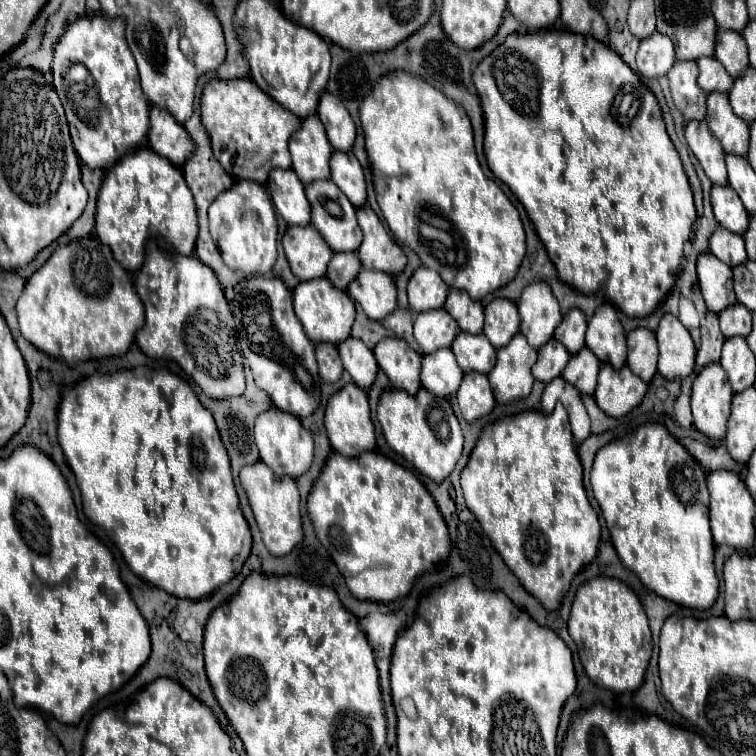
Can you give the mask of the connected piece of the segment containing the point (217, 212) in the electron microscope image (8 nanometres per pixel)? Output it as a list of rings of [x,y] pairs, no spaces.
[[[237,181],[219,195],[209,209],[209,229],[227,267],[253,275],[269,275],[277,261],[277,217],[273,203],[263,185],[253,181]]]

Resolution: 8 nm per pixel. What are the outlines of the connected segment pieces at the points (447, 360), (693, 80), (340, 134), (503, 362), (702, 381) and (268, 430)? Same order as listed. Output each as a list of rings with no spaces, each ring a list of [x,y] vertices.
[[[439,349],[423,357],[421,383],[429,393],[437,397],[451,397],[457,393],[461,379],[463,371],[459,369],[451,349]]]
[[[675,61],[667,73],[675,107],[683,113],[685,121],[701,121],[707,115],[707,93],[697,87],[697,63]]]
[[[325,91],[321,95],[317,113],[327,129],[331,147],[335,151],[351,151],[357,131],[355,131],[355,123],[351,119],[349,111],[345,109],[345,105],[337,97],[333,97],[329,91]]]
[[[517,333],[503,349],[497,351],[497,363],[487,375],[497,403],[521,401],[531,393],[535,381],[531,367],[535,361],[537,351],[521,333]]]
[[[719,363],[703,367],[693,381],[691,409],[695,427],[711,439],[723,439],[731,415],[733,389]]]
[[[269,409],[265,413],[261,413],[255,421],[255,443],[259,447],[259,455],[261,461],[273,469],[273,473],[279,475],[289,475],[289,477],[299,477],[303,475],[311,463],[313,463],[313,437],[307,429],[303,429],[301,421],[297,417],[293,417],[291,413],[283,413],[279,409]]]

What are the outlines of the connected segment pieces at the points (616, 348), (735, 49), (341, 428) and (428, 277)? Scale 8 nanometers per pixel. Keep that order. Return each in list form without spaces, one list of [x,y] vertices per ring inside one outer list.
[[[601,305],[589,319],[585,345],[595,353],[601,363],[609,363],[613,369],[621,369],[627,359],[625,331],[611,305]]]
[[[719,31],[717,43],[715,43],[715,57],[721,61],[721,65],[727,69],[727,73],[737,79],[745,73],[749,67],[747,59],[747,45],[743,37],[735,31]]]
[[[349,383],[341,391],[337,391],[327,403],[325,429],[329,435],[331,447],[345,457],[359,457],[363,451],[373,451],[375,449],[375,425],[371,421],[367,393],[359,389],[355,383]]]
[[[421,265],[409,279],[407,293],[409,293],[409,305],[417,313],[421,313],[431,309],[443,309],[449,287],[443,283],[443,279],[435,271]]]

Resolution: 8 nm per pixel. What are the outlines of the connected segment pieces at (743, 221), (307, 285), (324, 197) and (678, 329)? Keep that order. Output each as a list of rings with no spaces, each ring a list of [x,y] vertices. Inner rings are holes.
[[[713,185],[711,205],[713,205],[715,219],[719,221],[721,227],[729,229],[731,233],[743,235],[743,229],[747,229],[749,213],[743,209],[739,195],[729,185],[725,185],[725,187]]]
[[[327,277],[299,283],[293,291],[293,305],[295,305],[297,317],[303,325],[303,331],[311,343],[339,345],[339,341],[345,341],[349,337],[349,331],[351,331],[351,325],[355,319],[355,305],[351,301],[351,297],[345,291],[335,289]]]
[[[329,179],[313,181],[307,185],[307,199],[311,203],[311,225],[321,233],[333,253],[341,251],[357,251],[361,245],[361,229],[357,225],[355,207],[347,201],[345,193]]]
[[[667,313],[659,321],[655,335],[659,343],[659,373],[667,381],[689,377],[695,369],[695,343],[681,321]]]

